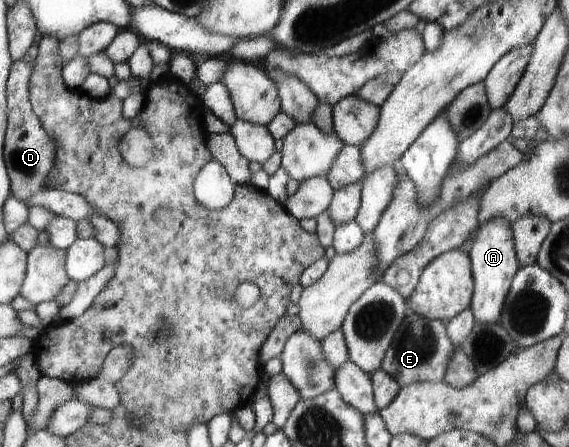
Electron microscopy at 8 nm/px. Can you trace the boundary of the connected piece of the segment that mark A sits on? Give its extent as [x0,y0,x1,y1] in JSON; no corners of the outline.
[469,219,517,324]

